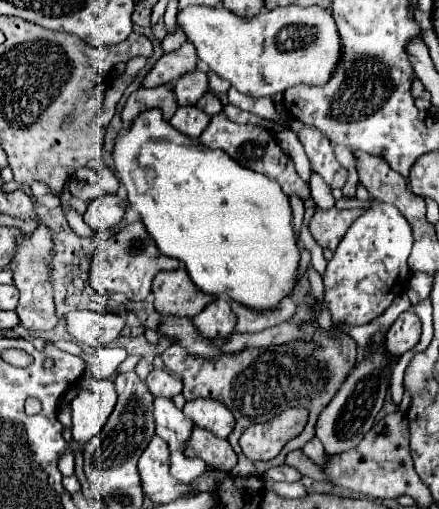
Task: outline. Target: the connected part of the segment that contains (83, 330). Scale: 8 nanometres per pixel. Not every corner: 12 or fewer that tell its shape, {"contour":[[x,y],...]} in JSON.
{"contour":[[71,311],[69,333],[89,347],[121,335],[125,319],[115,313]]}

